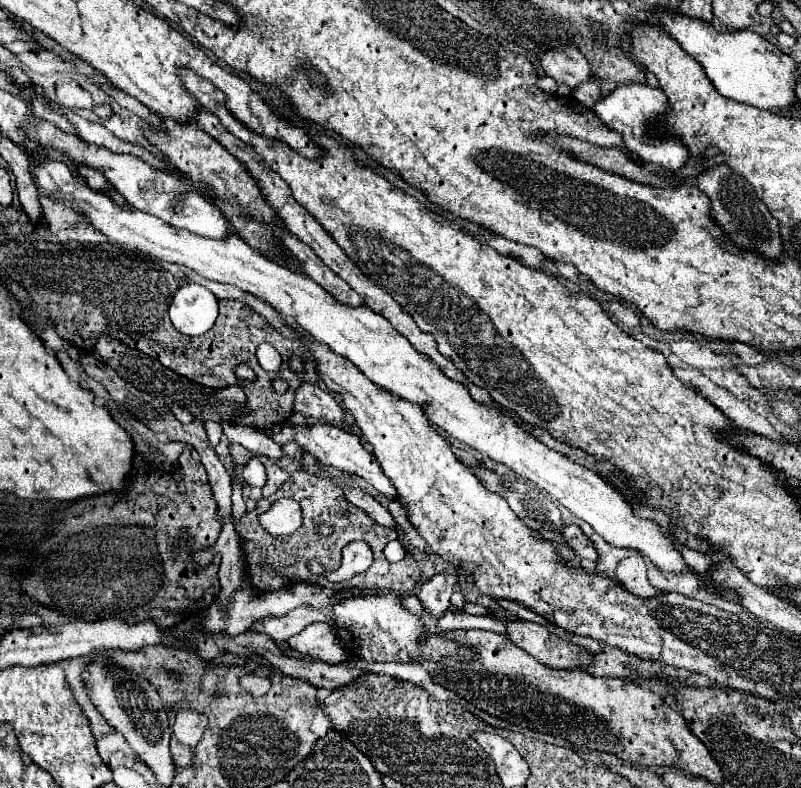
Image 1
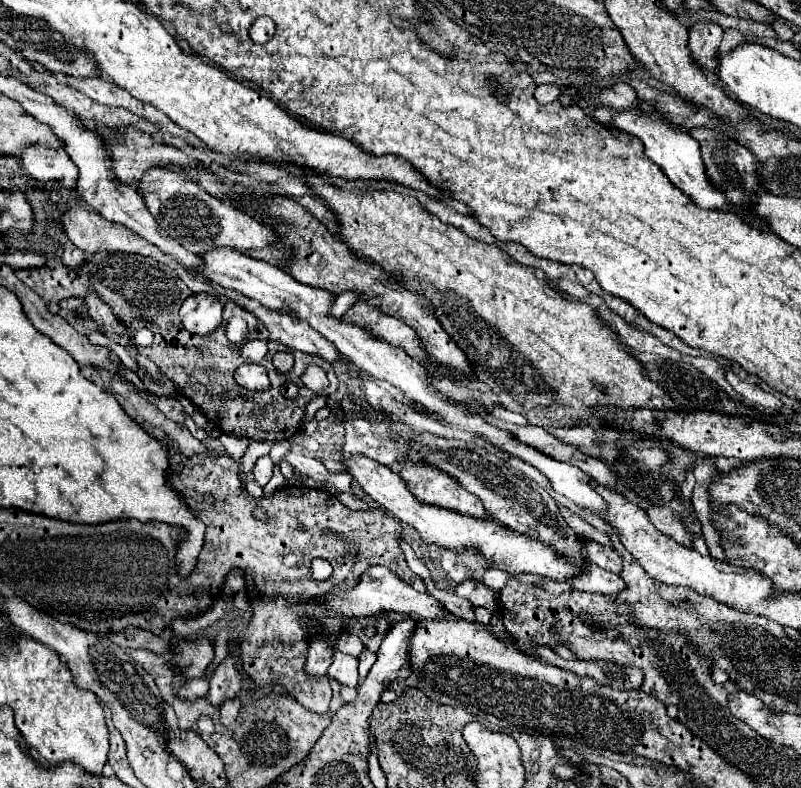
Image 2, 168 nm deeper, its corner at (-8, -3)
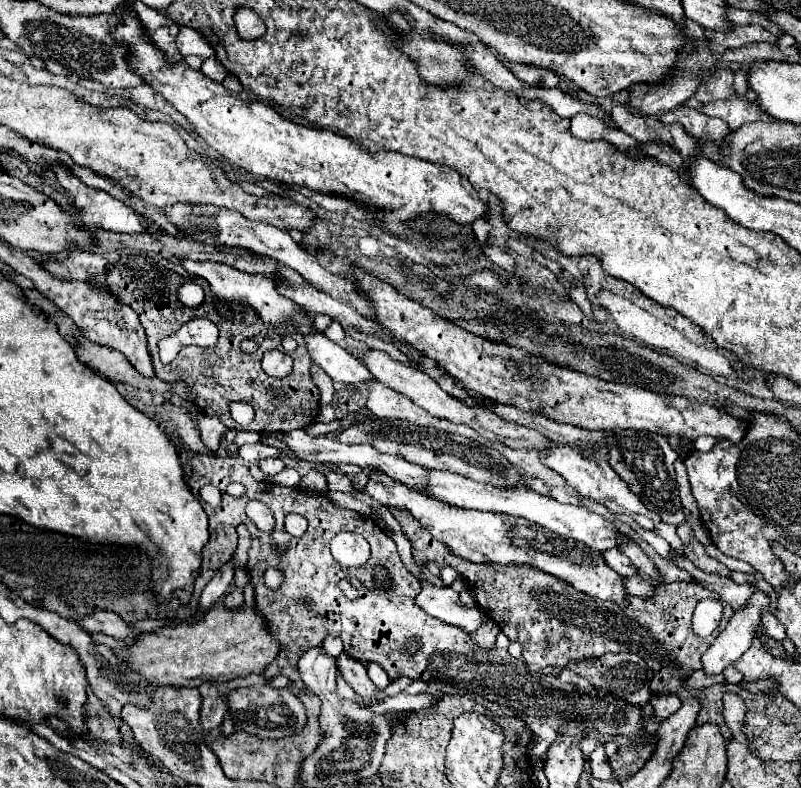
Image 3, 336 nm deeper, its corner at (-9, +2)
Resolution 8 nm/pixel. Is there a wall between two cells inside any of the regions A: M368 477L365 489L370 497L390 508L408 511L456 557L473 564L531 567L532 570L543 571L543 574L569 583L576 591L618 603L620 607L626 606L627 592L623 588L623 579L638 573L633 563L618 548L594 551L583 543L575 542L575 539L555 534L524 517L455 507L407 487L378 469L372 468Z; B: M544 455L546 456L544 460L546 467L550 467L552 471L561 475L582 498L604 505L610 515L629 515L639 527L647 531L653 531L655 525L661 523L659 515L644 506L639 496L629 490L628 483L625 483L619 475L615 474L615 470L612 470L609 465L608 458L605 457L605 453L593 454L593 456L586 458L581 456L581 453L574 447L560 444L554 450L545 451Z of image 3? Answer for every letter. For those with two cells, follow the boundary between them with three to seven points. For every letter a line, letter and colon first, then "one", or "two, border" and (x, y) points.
A: two, border (601, 552), (600, 555), (604, 562), (623, 578)
B: one

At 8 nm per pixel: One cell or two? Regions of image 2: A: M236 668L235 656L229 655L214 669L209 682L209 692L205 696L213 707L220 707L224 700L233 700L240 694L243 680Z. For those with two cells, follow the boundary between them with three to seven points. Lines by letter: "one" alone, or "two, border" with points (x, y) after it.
A: one

